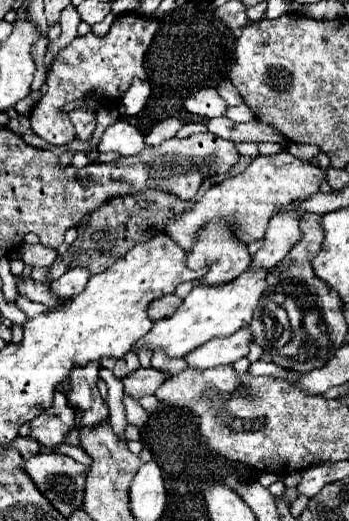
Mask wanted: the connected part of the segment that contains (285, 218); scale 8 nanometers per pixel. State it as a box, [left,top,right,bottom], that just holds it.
[253,213,303,269]

